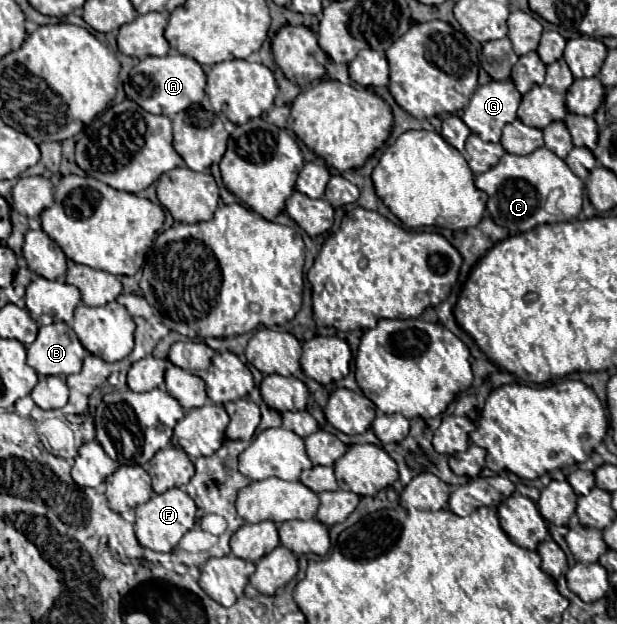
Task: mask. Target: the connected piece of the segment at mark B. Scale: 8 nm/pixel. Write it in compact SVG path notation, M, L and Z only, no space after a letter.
M67 323L39 327L35 343L27 347L27 363L41 375L67 377L81 371L85 349Z

